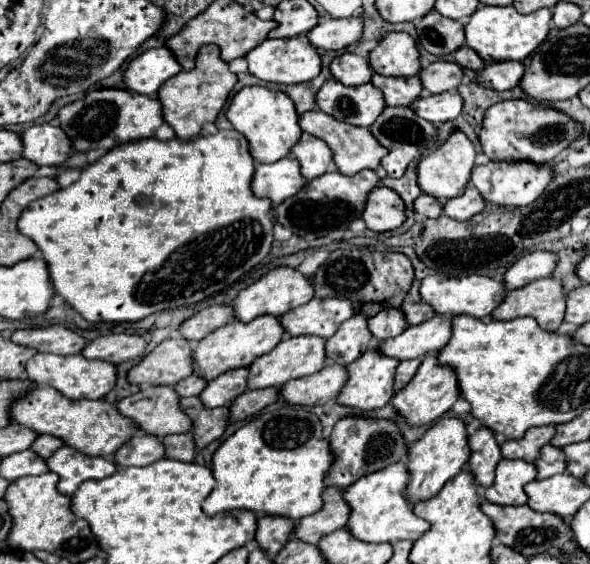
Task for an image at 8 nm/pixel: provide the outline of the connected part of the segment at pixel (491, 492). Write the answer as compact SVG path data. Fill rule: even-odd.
M502 460L496 480L486 488L486 500L500 506L522 506L528 502L524 486L536 478L536 466L524 460Z

